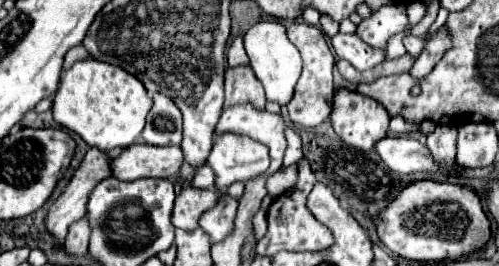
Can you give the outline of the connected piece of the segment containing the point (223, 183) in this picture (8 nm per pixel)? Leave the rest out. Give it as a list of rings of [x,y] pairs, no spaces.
[[[222,133],[214,139],[208,165],[216,173],[216,187],[224,189],[234,181],[246,181],[260,175],[270,165],[268,147],[234,133]]]

